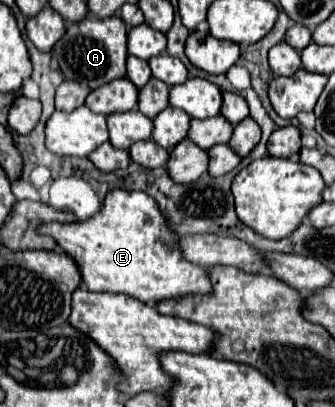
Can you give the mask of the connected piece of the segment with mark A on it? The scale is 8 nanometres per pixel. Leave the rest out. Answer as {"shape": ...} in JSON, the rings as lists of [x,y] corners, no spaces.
{"shape":[[[119,16],[113,18],[83,18],[81,22],[67,24],[65,34],[59,38],[57,46],[53,46],[51,56],[57,60],[59,70],[69,80],[75,80],[91,90],[111,82],[113,78],[125,76],[125,60],[127,60],[127,28]]]}

